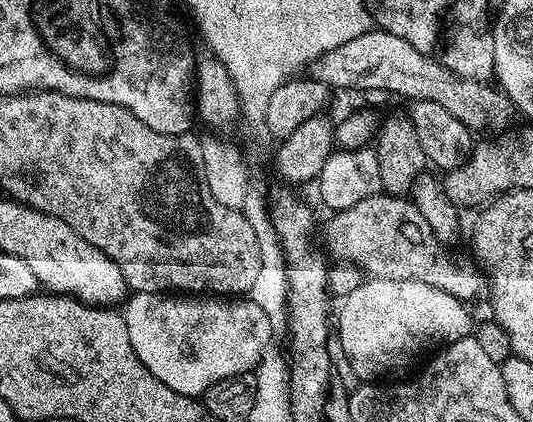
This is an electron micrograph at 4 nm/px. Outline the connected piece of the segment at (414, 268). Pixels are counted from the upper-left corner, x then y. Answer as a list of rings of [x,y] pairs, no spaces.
[[[380,192],[361,200],[361,204],[353,204],[353,208],[332,213],[327,227],[323,230],[323,238],[327,241],[326,253],[332,254],[336,263],[355,265],[364,275],[372,279],[384,278],[385,280],[413,280],[421,284],[429,284],[441,292],[448,294],[460,302],[470,303],[470,298],[475,298],[485,290],[485,274],[474,261],[462,262],[450,254],[448,247],[440,243],[439,237],[425,224],[425,216],[417,212],[414,202],[403,196],[392,196]]]

